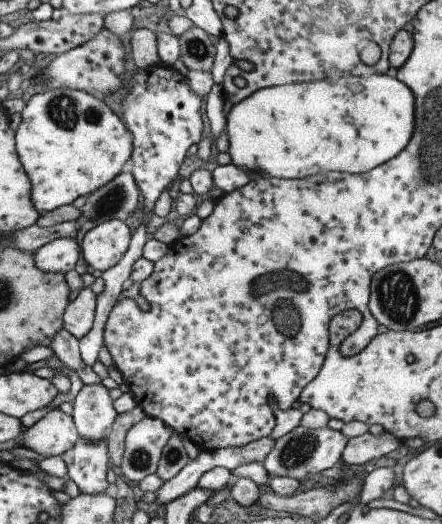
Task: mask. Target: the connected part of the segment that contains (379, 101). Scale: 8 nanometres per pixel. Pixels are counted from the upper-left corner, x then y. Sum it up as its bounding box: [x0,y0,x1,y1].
[224,73,413,180]

